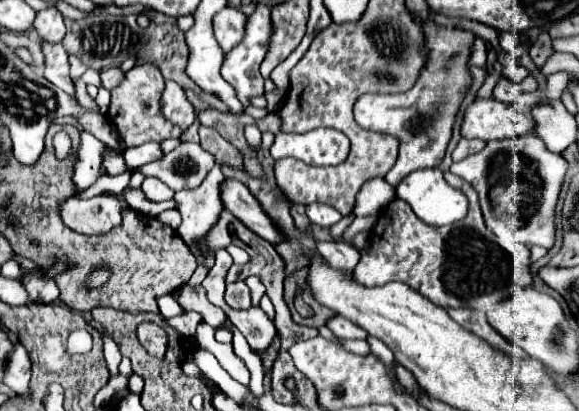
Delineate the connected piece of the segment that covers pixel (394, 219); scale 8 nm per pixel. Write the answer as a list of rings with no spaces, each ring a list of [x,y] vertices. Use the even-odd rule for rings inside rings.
[[[451,172],[445,174],[445,180],[447,180],[447,184],[451,184],[453,188],[463,190],[463,194],[467,196],[467,200],[469,200],[469,212],[467,212],[467,216],[465,216],[463,220],[459,220],[455,226],[439,226],[439,228],[435,228],[435,226],[429,226],[429,224],[425,224],[423,220],[419,220],[419,218],[415,216],[415,212],[409,208],[409,204],[405,204],[403,200],[395,198],[395,200],[391,202],[391,208],[387,206],[385,212],[383,212],[383,216],[381,216],[381,218],[377,220],[377,224],[371,228],[371,232],[369,232],[369,244],[367,244],[365,248],[359,250],[361,260],[359,260],[359,264],[355,266],[355,270],[353,270],[353,272],[355,272],[353,278],[355,278],[359,284],[363,284],[363,286],[383,286],[383,284],[387,284],[387,282],[403,282],[403,284],[407,284],[409,288],[417,290],[421,296],[425,296],[427,300],[431,300],[433,304],[437,304],[437,306],[441,306],[441,308],[473,308],[473,310],[487,310],[491,304],[497,304],[497,302],[509,298],[509,296],[511,296],[511,286],[521,286],[521,288],[531,286],[529,258],[523,256],[523,252],[521,252],[521,256],[513,256],[509,250],[503,248],[501,240],[499,240],[499,238],[497,238],[497,236],[495,236],[487,226],[485,226],[485,222],[483,222],[483,214],[481,214],[481,208],[479,208],[479,202],[477,202],[477,192],[475,192],[475,190],[473,190],[465,180],[461,180],[459,176],[453,176]]]

